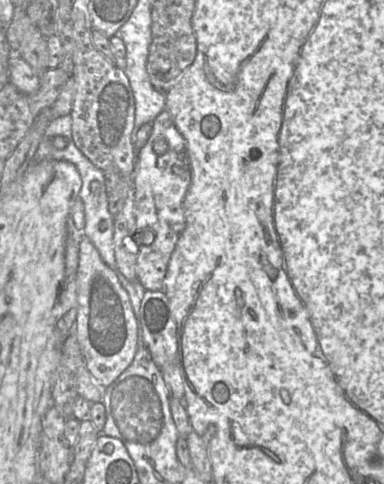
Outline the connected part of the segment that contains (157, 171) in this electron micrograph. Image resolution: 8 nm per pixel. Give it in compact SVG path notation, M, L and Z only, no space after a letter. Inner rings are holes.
M167 110L162 111L153 122L153 131L147 144L138 152L131 187L134 191L134 215L137 226L141 230L151 230L154 241L140 249L136 262L136 282L143 290L161 291L165 289L165 278L168 273L172 255L177 247L185 227L185 200L192 183L192 165L188 154L188 145L172 120ZM156 138L164 138L168 143L168 150L164 155L157 155L153 150Z

